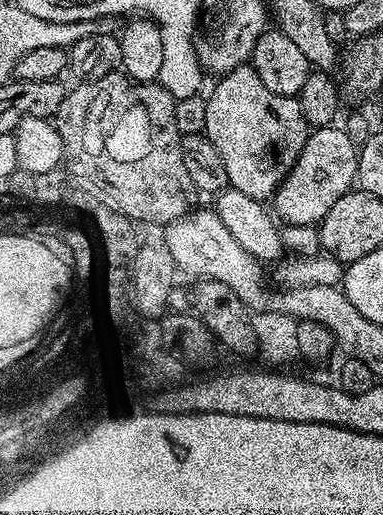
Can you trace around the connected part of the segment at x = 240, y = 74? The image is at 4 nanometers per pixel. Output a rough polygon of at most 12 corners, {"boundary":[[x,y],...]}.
{"boundary":[[254,65],[216,82],[204,128],[229,186],[270,199],[305,148],[298,97]]}

